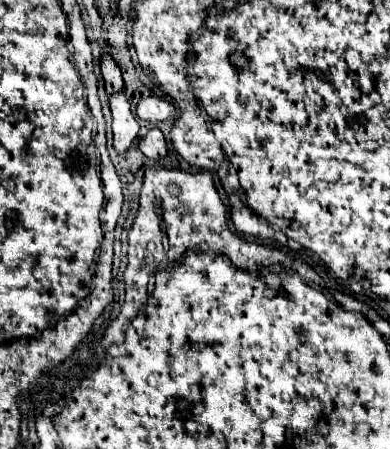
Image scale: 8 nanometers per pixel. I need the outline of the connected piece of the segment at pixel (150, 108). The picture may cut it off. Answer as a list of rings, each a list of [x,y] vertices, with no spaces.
[[[146,97],[142,99],[138,105],[136,105],[136,115],[144,121],[152,121],[152,123],[158,123],[158,121],[166,121],[170,117],[174,117],[176,109],[174,105],[168,101],[168,99],[162,99],[162,97]]]

